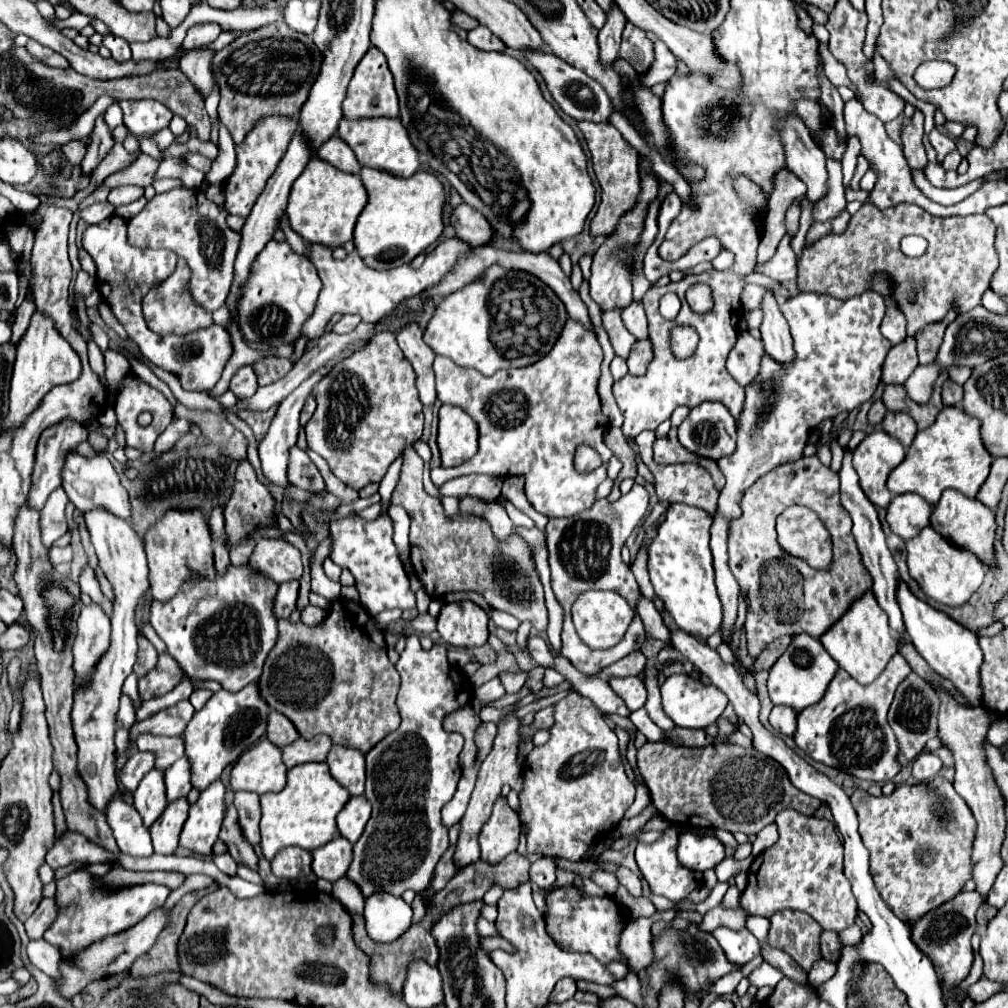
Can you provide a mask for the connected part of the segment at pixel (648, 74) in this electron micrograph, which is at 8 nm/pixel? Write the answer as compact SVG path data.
M663 41L655 43L655 61L653 65L639 75L639 85L641 87L653 87L657 83L669 81L677 71L675 55L663 45Z

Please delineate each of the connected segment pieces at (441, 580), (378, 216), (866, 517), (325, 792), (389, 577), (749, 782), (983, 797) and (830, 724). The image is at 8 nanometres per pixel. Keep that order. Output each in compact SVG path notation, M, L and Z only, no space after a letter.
M409 445L403 451L403 459L405 461L403 461L401 477L399 477L399 483L393 491L391 503L403 505L411 517L411 535L409 535L409 539L411 539L411 563L415 567L419 581L427 589L427 593L431 597L441 597L443 593L451 593L451 591L477 591L479 595L485 597L485 601L493 609L511 613L519 621L531 621L535 631L545 631L547 629L547 607L543 601L543 585L539 581L539 575L535 571L531 557L527 557L527 543L515 533L505 543L495 541L489 525L475 515L465 515L465 517L457 515L453 519L447 519L441 503L435 501L435 497L429 497L423 489L423 479L421 479L423 477L423 459L417 455L413 445Z
M363 167L361 179L369 193L369 201L357 219L353 241L357 253L369 267L381 271L411 263L427 245L441 237L445 229L443 209L447 203L447 191L437 175L417 171L413 177L401 179L387 171Z
M845 451L845 459L843 459L843 467L839 471L841 477L841 505L849 511L851 519L853 519L853 537L857 543L857 549L861 553L861 561L865 565L865 569L869 571L871 579L873 579L873 595L877 599L877 603L881 605L881 609L889 615L889 625L893 629L893 633L897 637L905 635L905 625L903 625L903 617L901 617L901 609L897 603L897 583L899 583L899 573L897 573L897 565L893 561L891 551L887 549L885 543L885 535L881 529L881 523L877 519L877 511L875 505L871 505L871 501L865 497L865 493L859 487L859 477L851 465L851 451Z
M303 763L287 773L287 785L279 793L261 795L261 851L267 861L283 847L297 845L313 851L329 843L337 835L335 817L349 801L347 789L339 785L329 773L327 763Z
M331 515L329 539L331 539L329 559L355 575L361 605L369 609L371 615L377 615L383 609L415 607L415 593L409 589L409 577L399 559L399 551L393 543L393 521L389 515L379 515L373 521L361 519L359 515L343 519Z
M721 717L719 727L719 737L713 741L713 745L707 747L671 747L667 743L645 743L637 749L637 767L649 785L651 801L665 819L675 825L685 825L687 817L687 823L691 819L693 827L717 827L731 833L743 831L747 835L757 835L763 827L771 825L775 821L775 815L783 809L795 809L803 815L815 815L815 811L821 807L821 801L799 793L799 789L791 785L787 773L783 773L783 767L771 757L759 753L757 749L743 749L739 745L725 743L725 737L735 731L735 727L727 719Z
M937 691L941 697L941 711L939 711L939 737L945 741L947 749L951 749L955 757L955 791L967 801L975 819L977 819L977 837L973 845L973 881L977 883L977 891L987 897L1003 861L999 857L1001 843L1005 839L1005 799L995 783L993 771L987 765L987 757L983 751L983 739L989 731L991 717L983 707L961 707L953 701L951 695L945 691Z
M899 653L889 661L885 673L867 687L861 687L847 671L839 669L835 681L827 689L827 697L823 697L819 705L811 705L811 709L803 709L803 713L799 713L795 733L797 747L815 761L841 769L857 779L875 783L893 779L901 771L901 763L897 761L899 743L887 723L887 711L899 681L909 673L911 667Z

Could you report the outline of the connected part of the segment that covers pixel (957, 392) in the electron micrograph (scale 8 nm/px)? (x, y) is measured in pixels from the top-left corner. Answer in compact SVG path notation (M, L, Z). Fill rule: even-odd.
M947 381L943 385L943 405L959 405L961 399L963 399L963 387L953 381Z

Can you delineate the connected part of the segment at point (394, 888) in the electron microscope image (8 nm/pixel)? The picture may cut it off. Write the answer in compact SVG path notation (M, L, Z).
M407 635L407 647L397 661L397 671L401 675L401 687L397 695L397 707L401 709L401 725L393 733L389 733L381 743L377 743L367 757L367 787L365 797L373 805L373 815L365 827L361 839L353 845L353 863L347 871L347 879L355 883L363 897L367 899L373 893L391 893L401 897L407 889L415 893L423 893L431 881L431 873L439 861L439 857L447 849L447 829L441 823L441 807L451 801L461 769L459 769L459 753L463 749L463 737L457 733L447 733L443 729L443 719L451 711L469 701L469 685L465 675L459 669L451 669L447 661L447 649L439 643L433 649L425 651L419 643L417 635Z

